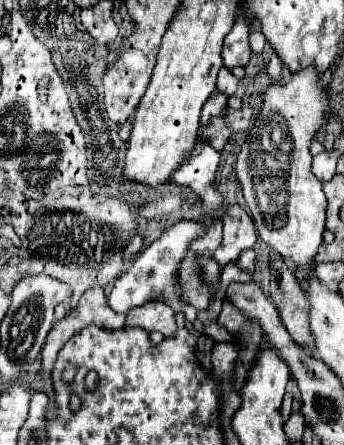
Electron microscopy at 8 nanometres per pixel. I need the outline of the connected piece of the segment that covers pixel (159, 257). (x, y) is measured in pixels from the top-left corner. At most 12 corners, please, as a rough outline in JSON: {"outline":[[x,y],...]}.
{"outline":[[179,221],[141,251],[115,281],[109,307],[127,313],[151,295],[197,318],[181,301],[179,263],[205,235]]}

